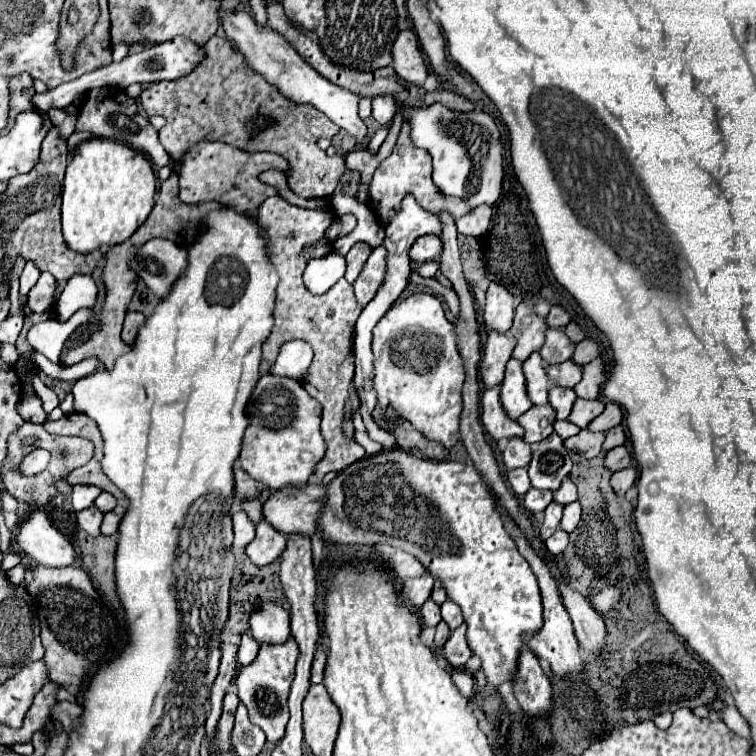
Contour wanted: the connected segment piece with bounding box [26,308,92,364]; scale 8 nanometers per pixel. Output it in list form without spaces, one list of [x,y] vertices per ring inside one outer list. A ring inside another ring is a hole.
[[[78,310],[68,322],[60,324],[56,320],[44,320],[44,322],[36,322],[32,324],[32,328],[26,334],[28,344],[32,346],[32,350],[38,350],[42,354],[46,354],[48,360],[52,362],[60,362],[60,354],[62,354],[62,344],[66,342],[66,338],[84,322],[88,322],[92,316],[90,310]]]

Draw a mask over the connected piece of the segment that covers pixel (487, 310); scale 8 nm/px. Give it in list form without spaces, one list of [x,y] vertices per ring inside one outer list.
[[[490,282],[486,290],[484,306],[484,330],[486,332],[508,332],[514,318],[514,298],[508,290],[496,282]]]

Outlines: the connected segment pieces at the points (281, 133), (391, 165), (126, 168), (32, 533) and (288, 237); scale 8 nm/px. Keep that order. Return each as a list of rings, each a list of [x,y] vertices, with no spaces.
[[[212,36],[204,48],[206,58],[192,74],[174,82],[156,82],[140,94],[148,116],[162,114],[166,118],[166,126],[160,130],[166,152],[180,160],[200,140],[220,140],[246,152],[268,150],[288,160],[288,186],[295,194],[308,199],[332,196],[346,164],[342,156],[326,156],[316,142],[322,136],[338,134],[340,128],[314,106],[284,98],[244,62],[244,56],[226,38]]]
[[[408,122],[402,124],[402,130],[398,134],[398,140],[396,140],[396,146],[394,146],[392,154],[378,164],[378,168],[372,176],[368,206],[376,212],[380,224],[388,224],[392,220],[392,216],[400,210],[400,202],[406,194],[414,194],[416,200],[420,202],[420,206],[424,206],[428,212],[434,212],[434,214],[438,214],[440,210],[446,208],[452,214],[452,218],[460,218],[460,216],[466,216],[472,210],[466,200],[444,196],[444,194],[438,192],[436,184],[432,182],[432,156],[426,150],[420,150],[412,144]]]
[[[108,138],[82,142],[66,168],[62,189],[62,232],[66,244],[86,254],[124,242],[150,214],[154,192],[156,178],[144,154],[122,142],[108,142]]]
[[[30,508],[28,516],[18,524],[16,530],[18,548],[34,562],[44,566],[68,566],[74,564],[72,544],[52,526],[44,508]]]
[[[282,196],[268,198],[258,208],[258,224],[264,228],[264,236],[268,240],[268,250],[274,268],[280,274],[280,286],[276,296],[276,308],[274,308],[274,328],[270,338],[264,342],[262,358],[272,366],[280,346],[288,340],[300,338],[308,342],[314,350],[314,360],[306,372],[306,376],[300,380],[304,390],[322,404],[322,436],[328,444],[328,450],[324,458],[316,464],[314,476],[316,484],[322,484],[322,478],[328,472],[340,472],[346,466],[358,462],[364,458],[364,448],[356,444],[352,438],[346,438],[342,434],[342,422],[346,414],[348,400],[352,402],[352,416],[358,412],[360,402],[358,396],[350,394],[350,382],[354,376],[354,354],[352,354],[352,334],[356,318],[362,312],[362,306],[354,298],[352,284],[348,284],[344,278],[338,280],[328,292],[322,296],[314,296],[304,286],[302,274],[312,258],[324,258],[332,252],[332,242],[326,238],[326,230],[332,226],[336,218],[334,210],[306,210],[298,208],[290,202],[286,202]]]

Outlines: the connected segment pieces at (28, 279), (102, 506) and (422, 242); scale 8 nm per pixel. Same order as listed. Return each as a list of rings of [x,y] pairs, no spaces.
[[[28,262],[28,264],[24,266],[22,276],[20,276],[20,308],[24,308],[24,306],[26,306],[28,292],[30,292],[30,288],[36,284],[38,276],[40,276],[40,270],[38,270],[32,262]]]
[[[102,492],[98,498],[96,498],[96,508],[100,510],[100,512],[110,512],[114,506],[116,506],[116,498],[112,496],[112,494],[108,494],[108,492]]]
[[[426,234],[416,238],[416,242],[410,248],[410,258],[414,262],[428,262],[428,260],[438,260],[440,258],[440,238],[434,234]]]

